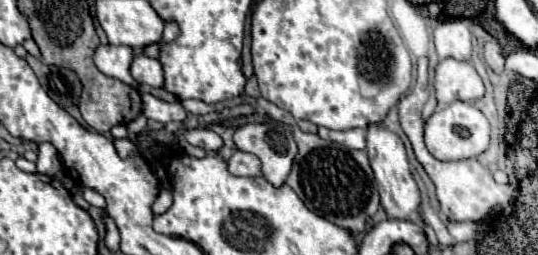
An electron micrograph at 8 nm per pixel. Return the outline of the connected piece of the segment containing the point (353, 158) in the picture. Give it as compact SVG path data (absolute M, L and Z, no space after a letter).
M259 99L259 103L267 109L267 115L273 117L275 121L287 123L293 127L295 139L297 139L297 147L299 153L295 157L295 165L287 177L287 185L293 187L293 191L299 195L299 199L317 215L349 229L351 233L359 233L365 229L365 219L373 217L379 209L379 191L373 179L373 171L369 167L367 161L367 153L365 151L351 151L339 143L333 141L325 141L319 135L311 135L311 133L303 133L293 115L275 107L269 101Z

